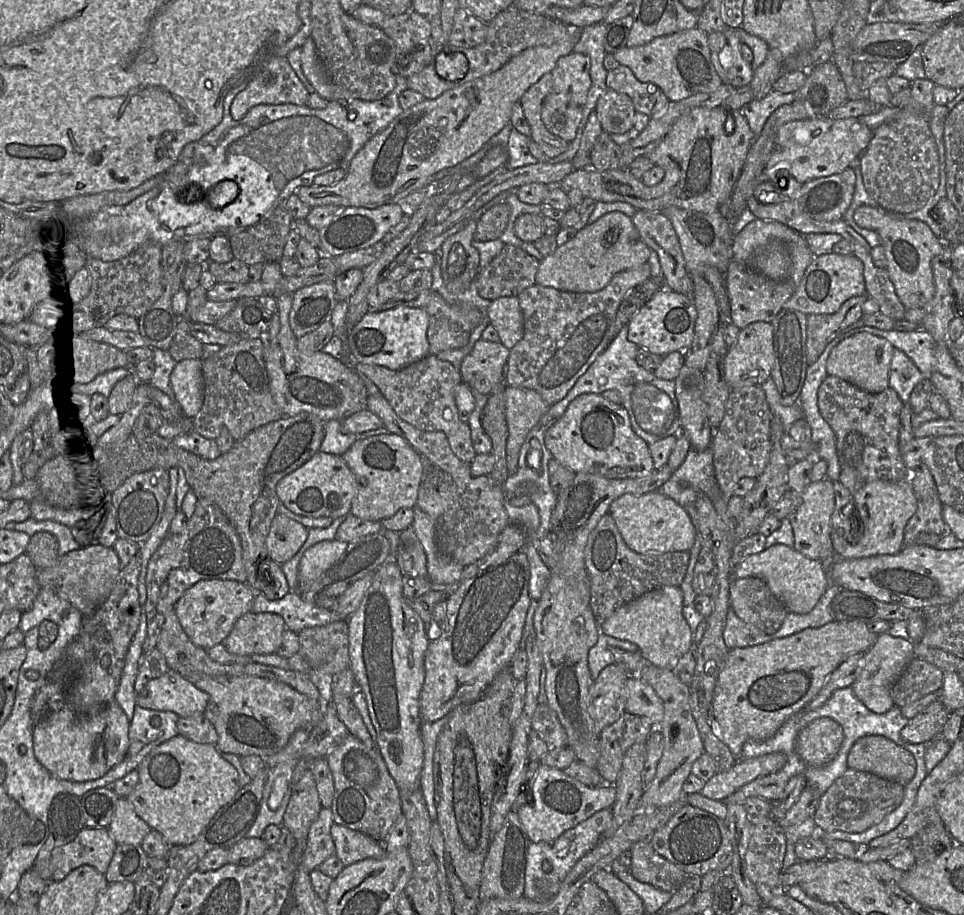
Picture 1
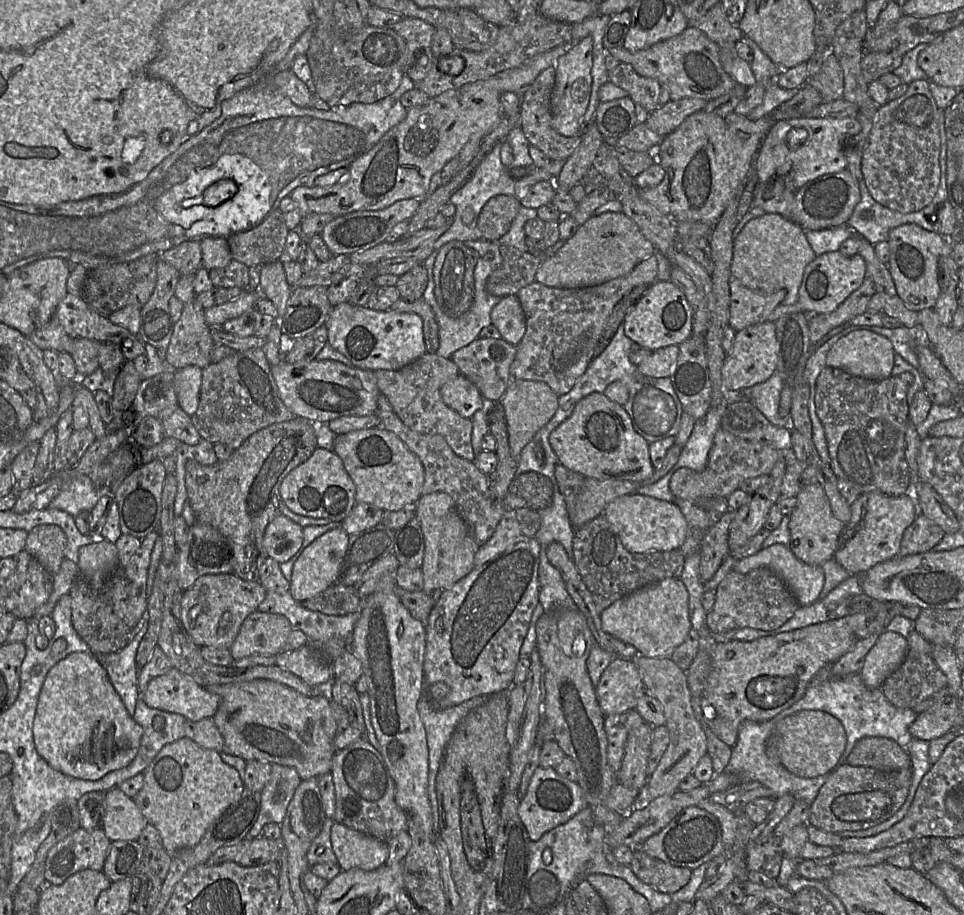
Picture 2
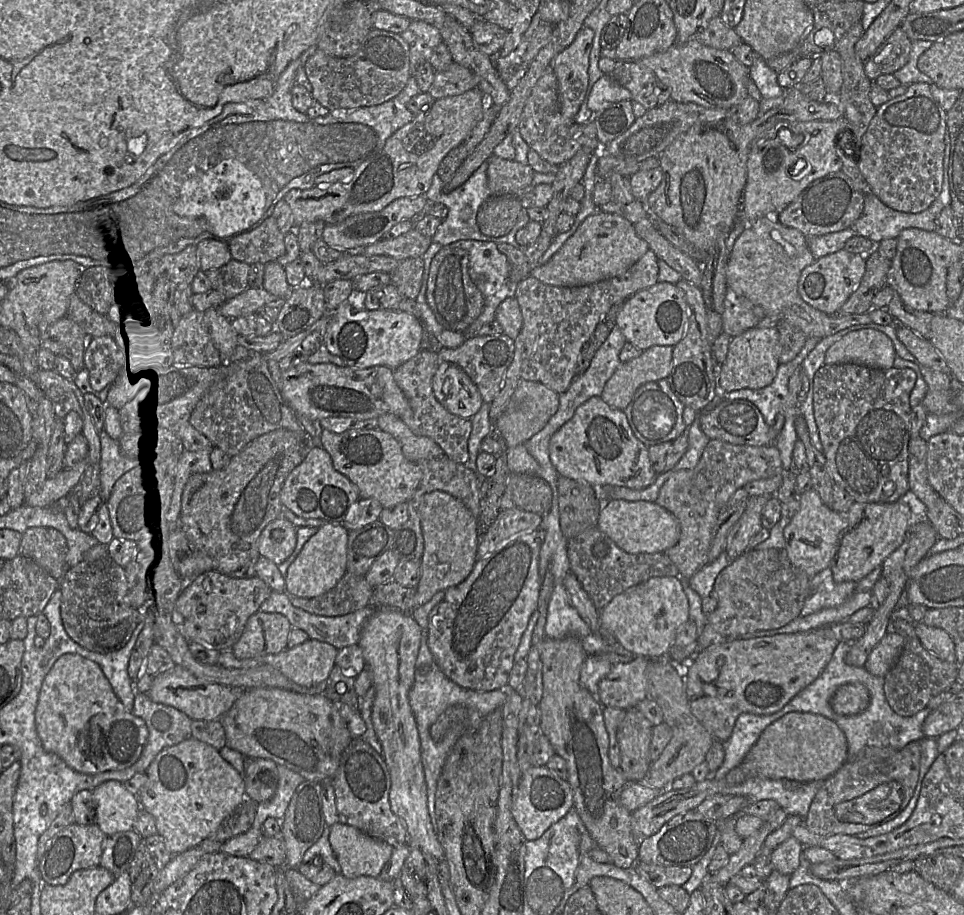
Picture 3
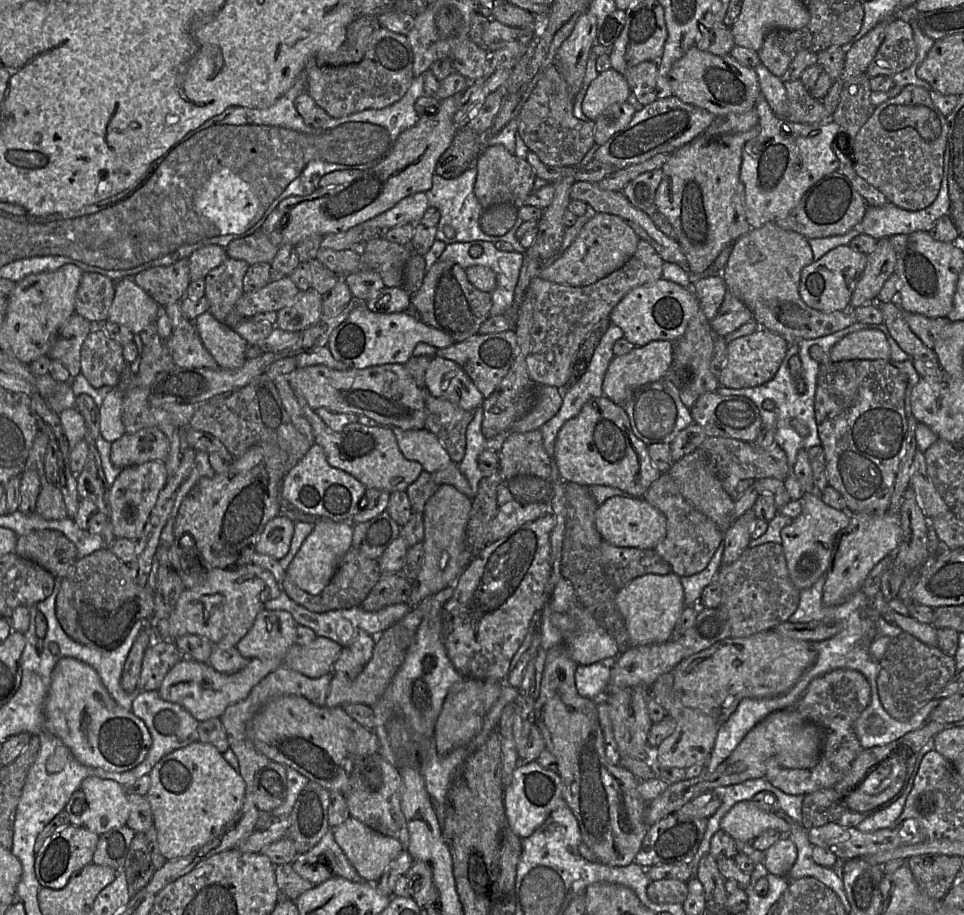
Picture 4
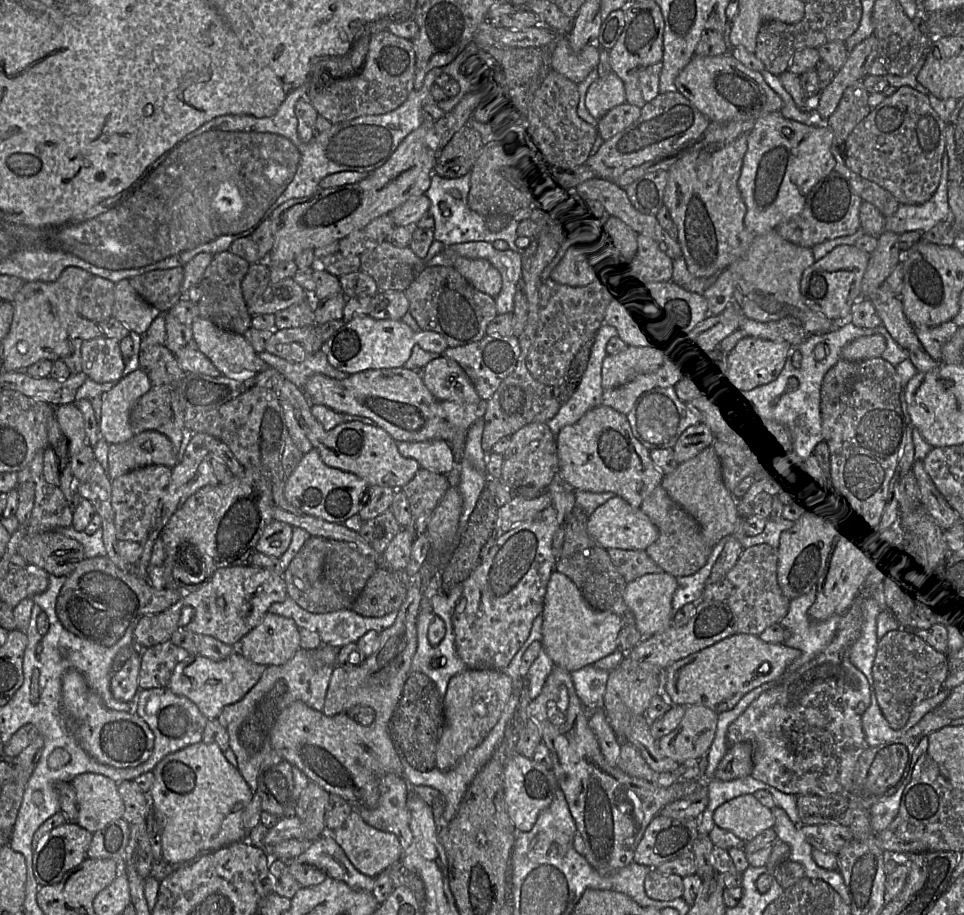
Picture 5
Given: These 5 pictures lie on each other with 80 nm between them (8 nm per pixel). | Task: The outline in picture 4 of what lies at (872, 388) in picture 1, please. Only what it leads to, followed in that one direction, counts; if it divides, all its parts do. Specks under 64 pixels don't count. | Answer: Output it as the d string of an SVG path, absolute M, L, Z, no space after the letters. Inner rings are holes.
M877 329L852 332L830 350L832 362L878 359L891 360L891 347L886 334Z

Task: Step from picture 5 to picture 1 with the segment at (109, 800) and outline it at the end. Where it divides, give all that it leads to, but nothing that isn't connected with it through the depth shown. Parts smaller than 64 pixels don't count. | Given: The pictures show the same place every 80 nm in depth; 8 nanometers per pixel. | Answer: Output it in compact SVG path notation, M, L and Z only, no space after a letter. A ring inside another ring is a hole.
M125 797L117 801L112 821L107 828L115 842L141 846L144 837L152 830L134 810L133 805Z

